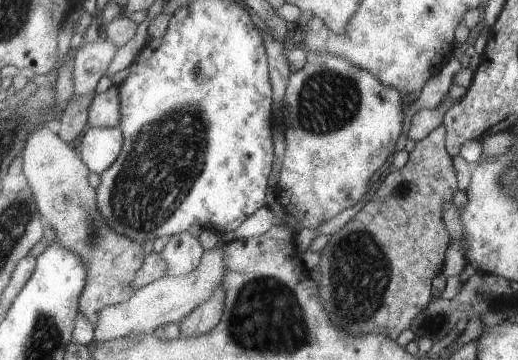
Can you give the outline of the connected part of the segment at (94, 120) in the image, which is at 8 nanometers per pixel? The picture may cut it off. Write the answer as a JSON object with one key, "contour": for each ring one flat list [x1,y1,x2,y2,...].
{"contour":[[111,85,105,92,98,94,91,103,89,109,89,127,92,128,115,128,120,125,121,114,121,95,119,85]]}

